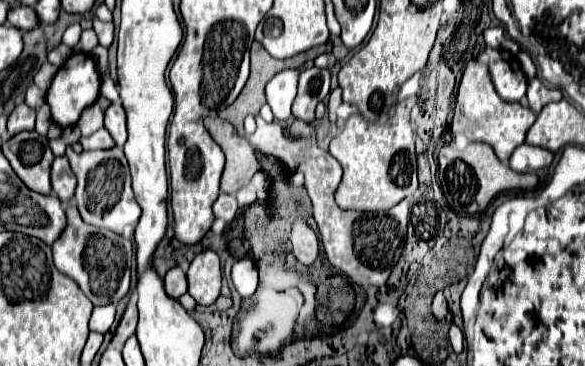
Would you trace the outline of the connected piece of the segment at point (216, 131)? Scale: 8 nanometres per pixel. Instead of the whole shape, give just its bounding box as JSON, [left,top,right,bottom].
[205,116,259,194]

